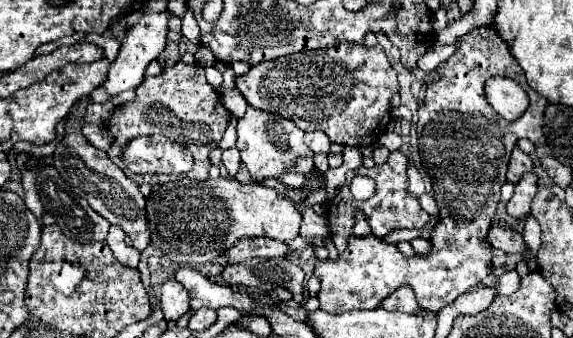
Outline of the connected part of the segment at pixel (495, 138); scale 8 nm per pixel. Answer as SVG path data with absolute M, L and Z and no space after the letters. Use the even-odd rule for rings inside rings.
M492 24L472 28L468 34L460 36L456 40L456 52L436 70L426 72L426 98L424 98L424 106L418 108L418 116L420 116L416 124L418 126L418 150L420 150L422 166L432 180L434 200L438 202L438 208L440 208L438 224L432 228L432 234L430 234L430 244L432 244L430 254L428 256L416 254L416 256L406 258L396 245L378 240L374 236L350 238L346 250L338 254L336 260L332 258L316 260L314 274L320 278L320 284L322 284L318 292L320 310L332 312L332 314L352 312L352 310L372 310L398 286L410 284L420 308L438 312L444 306L452 304L460 294L480 284L494 270L492 266L494 254L492 254L492 246L486 240L486 236L488 236L488 230L492 228L496 206L500 202L500 186L506 182L506 166L508 166L510 154L520 138L528 138L536 146L544 144L542 124L544 124L546 104L548 102L540 94L530 90L530 86L524 80L522 68L518 66L508 44L498 36ZM494 76L516 80L530 98L528 110L514 122L508 122L500 114L496 114L486 98L484 84L488 78L494 78Z

